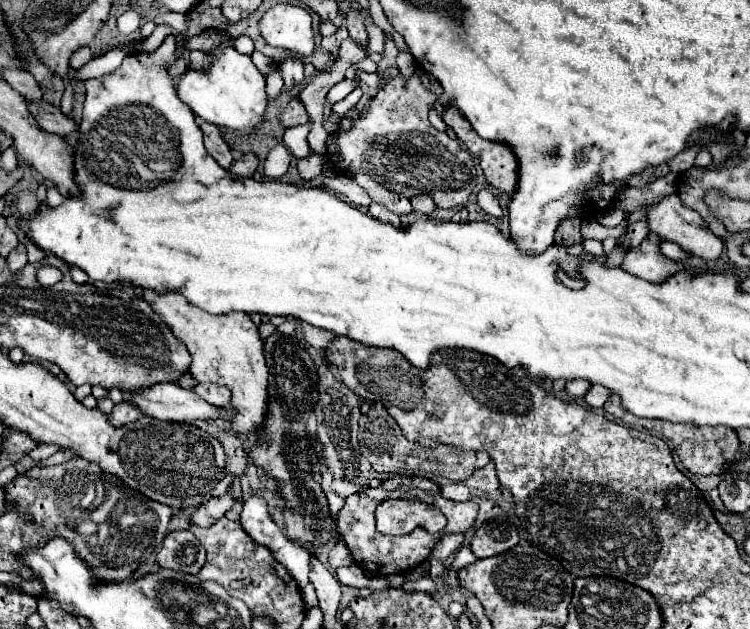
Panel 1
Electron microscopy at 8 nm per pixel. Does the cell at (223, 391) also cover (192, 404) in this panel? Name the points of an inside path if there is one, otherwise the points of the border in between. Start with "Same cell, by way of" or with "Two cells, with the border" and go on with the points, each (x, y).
Two cells, with the border (193, 390), (201, 398), (203, 398), (203, 400), (206, 400), (207, 402), (214, 404), (215, 406), (230, 407)

